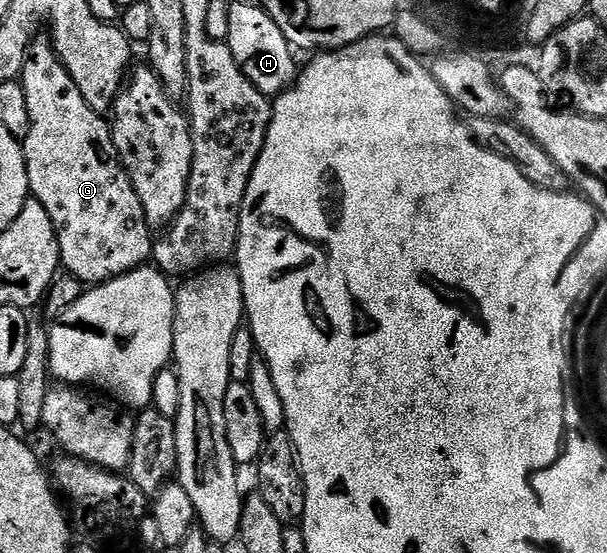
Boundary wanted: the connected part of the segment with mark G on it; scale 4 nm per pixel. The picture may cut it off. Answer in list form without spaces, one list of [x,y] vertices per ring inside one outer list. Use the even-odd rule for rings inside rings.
[[[38,36],[34,38],[33,43],[29,45],[29,54],[25,57],[25,63],[21,69],[19,79],[23,93],[27,96],[27,116],[29,117],[29,131],[23,139],[29,193],[32,197],[41,201],[43,208],[47,208],[47,216],[51,216],[51,224],[55,224],[55,232],[57,233],[59,248],[61,249],[62,267],[68,273],[73,274],[83,284],[109,282],[113,278],[118,278],[121,274],[126,274],[146,265],[152,259],[155,238],[154,235],[149,235],[152,233],[145,219],[143,204],[139,204],[139,196],[135,192],[135,188],[123,168],[121,158],[117,154],[117,149],[113,143],[113,131],[110,123],[102,115],[96,114],[91,108],[91,104],[87,104],[87,100],[83,100],[83,92],[79,92],[79,88],[75,88],[75,80],[71,80],[67,68],[61,63],[61,57],[57,55],[57,51],[53,48],[52,41],[48,37],[44,37]]]

